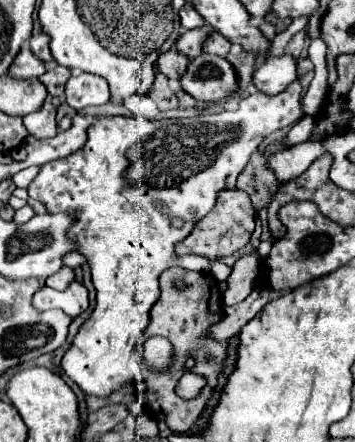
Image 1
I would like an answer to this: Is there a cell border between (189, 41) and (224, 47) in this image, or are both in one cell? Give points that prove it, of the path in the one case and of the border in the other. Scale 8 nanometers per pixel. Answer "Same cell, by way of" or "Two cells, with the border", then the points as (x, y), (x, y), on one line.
Two cells, with the border (203, 51), (202, 46), (204, 40), (206, 40), (206, 38), (214, 31)

